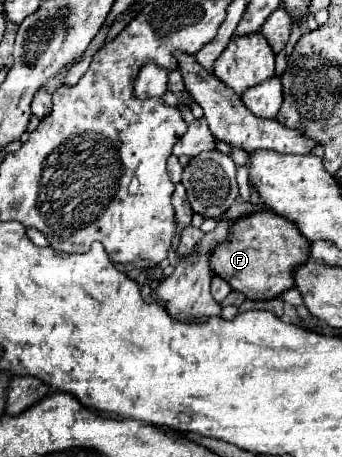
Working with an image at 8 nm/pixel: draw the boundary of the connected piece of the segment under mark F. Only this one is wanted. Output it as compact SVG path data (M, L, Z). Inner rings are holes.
M260 210L238 218L230 226L230 236L210 252L210 268L226 280L232 290L242 292L248 300L272 300L294 286L294 268L308 258L310 242L286 218Z

